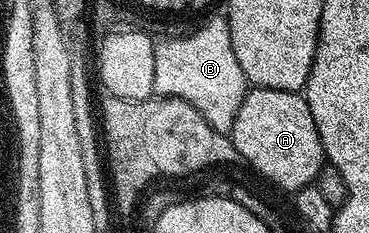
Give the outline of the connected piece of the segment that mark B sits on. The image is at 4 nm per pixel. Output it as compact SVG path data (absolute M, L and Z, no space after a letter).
M225 18L210 19L194 32L166 37L154 48L156 77L154 90L159 96L182 99L194 107L212 125L212 129L229 132L236 113L244 101L248 84L236 53L232 53L230 26Z

